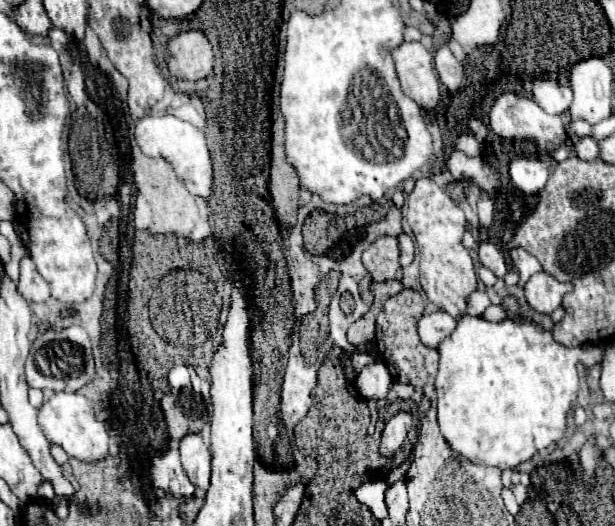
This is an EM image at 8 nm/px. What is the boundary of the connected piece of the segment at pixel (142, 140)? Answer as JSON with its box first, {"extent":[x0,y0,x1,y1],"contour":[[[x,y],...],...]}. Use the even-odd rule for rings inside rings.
{"extent":[134,114,212,198],"contour":[[[174,114],[146,116],[146,118],[138,120],[134,136],[136,136],[140,150],[146,156],[164,158],[174,168],[180,182],[192,194],[198,194],[202,198],[208,198],[212,194],[212,164],[210,164],[208,146],[206,146],[206,140],[204,140],[204,132],[200,132],[194,124],[184,122],[184,120],[176,118]]]}

